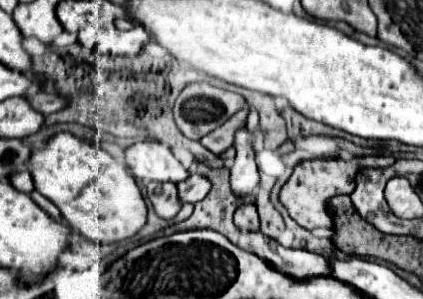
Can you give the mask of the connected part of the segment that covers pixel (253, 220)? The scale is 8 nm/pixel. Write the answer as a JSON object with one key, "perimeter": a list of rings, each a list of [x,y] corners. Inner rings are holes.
{"perimeter":[[[245,203],[235,211],[235,225],[241,231],[259,231],[259,217],[253,203]]]}

